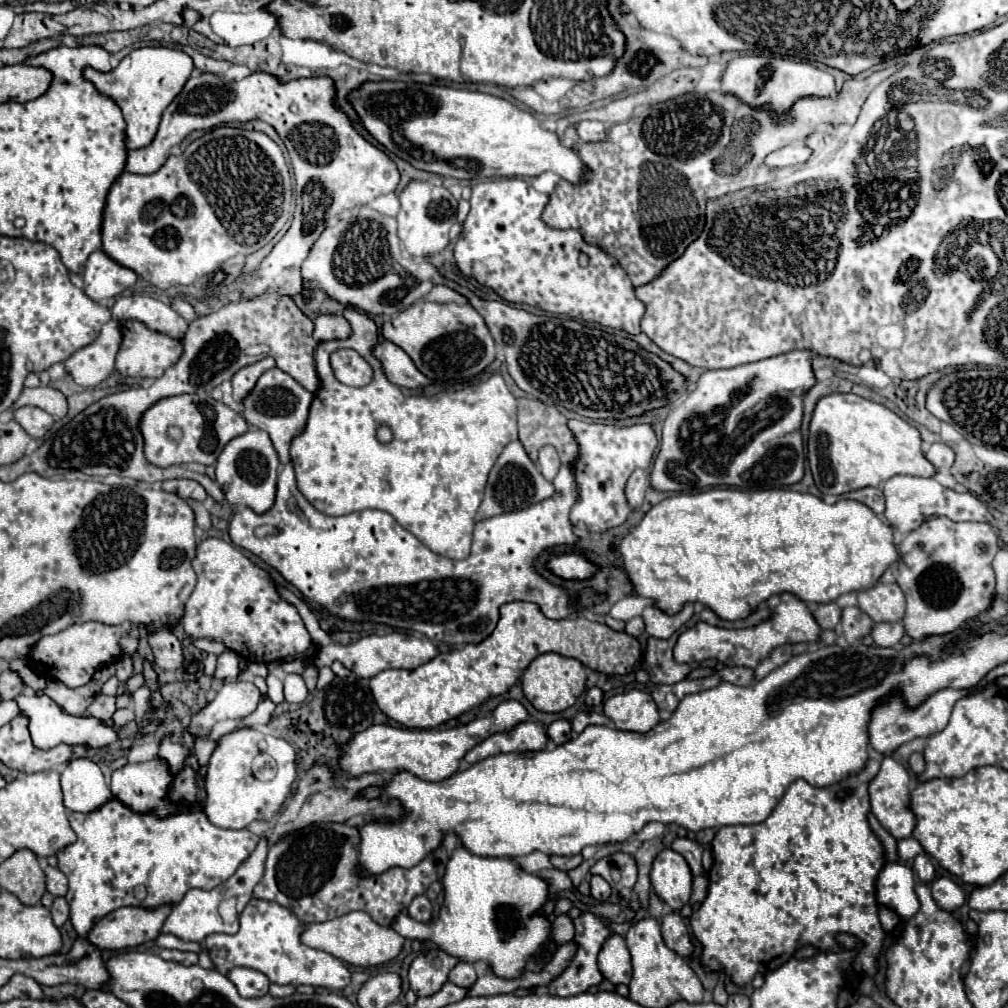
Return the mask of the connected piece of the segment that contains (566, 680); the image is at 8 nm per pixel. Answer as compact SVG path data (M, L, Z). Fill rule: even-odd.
M543 653L539 657L535 657L529 667L523 673L523 693L529 699L529 703L537 709L537 711L545 711L545 713L559 713L569 709L571 705L575 705L577 697L583 693L585 689L585 667L579 665L577 659L571 657L563 657L559 653ZM581 673L581 679L579 679Z

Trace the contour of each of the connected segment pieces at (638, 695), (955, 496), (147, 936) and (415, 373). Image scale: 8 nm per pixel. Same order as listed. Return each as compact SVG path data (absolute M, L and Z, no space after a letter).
M639 689L607 699L603 711L621 731L647 733L659 723L659 709L653 697Z
M895 475L885 483L883 493L885 493L885 501L887 501L885 517L889 519L891 527L901 533L915 531L917 527L921 527L921 523L927 517L933 517L933 515L945 515L951 521L995 521L993 515L989 513L987 505L977 495L951 491L951 489L939 485L935 479Z
M163 905L155 911L141 907L121 907L99 919L97 925L89 931L87 941L91 945L99 945L101 951L139 947L159 935L159 929L167 919L169 911L169 905Z
M383 341L375 347L373 353L383 363L385 375L391 383L399 387L407 387L407 389L415 389L415 387L429 383L429 379L415 367L411 357L395 343Z

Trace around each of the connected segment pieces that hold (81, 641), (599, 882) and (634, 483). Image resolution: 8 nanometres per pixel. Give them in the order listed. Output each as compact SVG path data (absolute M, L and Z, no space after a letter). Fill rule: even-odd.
M95 621L75 623L55 635L45 635L43 639L39 639L35 643L35 647L31 649L29 665L45 679L61 681L71 689L83 687L93 679L93 673L97 669L101 669L101 667L113 663L117 657L121 657L123 649L121 649L119 641L123 635L127 635L127 627L123 627L123 625L111 627L111 625L103 625L103 623L95 623Z
M591 877L591 895L599 901L607 899L611 895L611 887L603 877Z
M635 469L627 481L627 487L625 487L625 495L627 495L627 501L633 509L639 509L643 505L643 499L645 499L645 491L649 487L649 475L647 471L643 469Z

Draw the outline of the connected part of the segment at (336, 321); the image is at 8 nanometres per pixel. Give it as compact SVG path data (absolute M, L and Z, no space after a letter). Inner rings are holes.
M319 315L315 319L313 339L317 343L331 339L347 339L351 335L351 325L343 315Z

